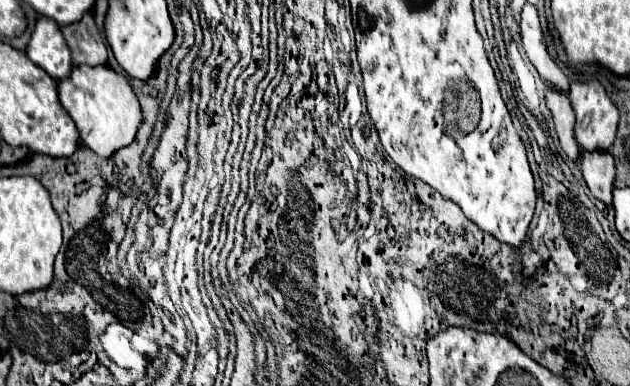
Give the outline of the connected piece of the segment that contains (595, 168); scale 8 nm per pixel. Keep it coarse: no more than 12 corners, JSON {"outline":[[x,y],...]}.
{"outline":[[582,152],[582,174],[594,198],[612,206],[614,158]]}

